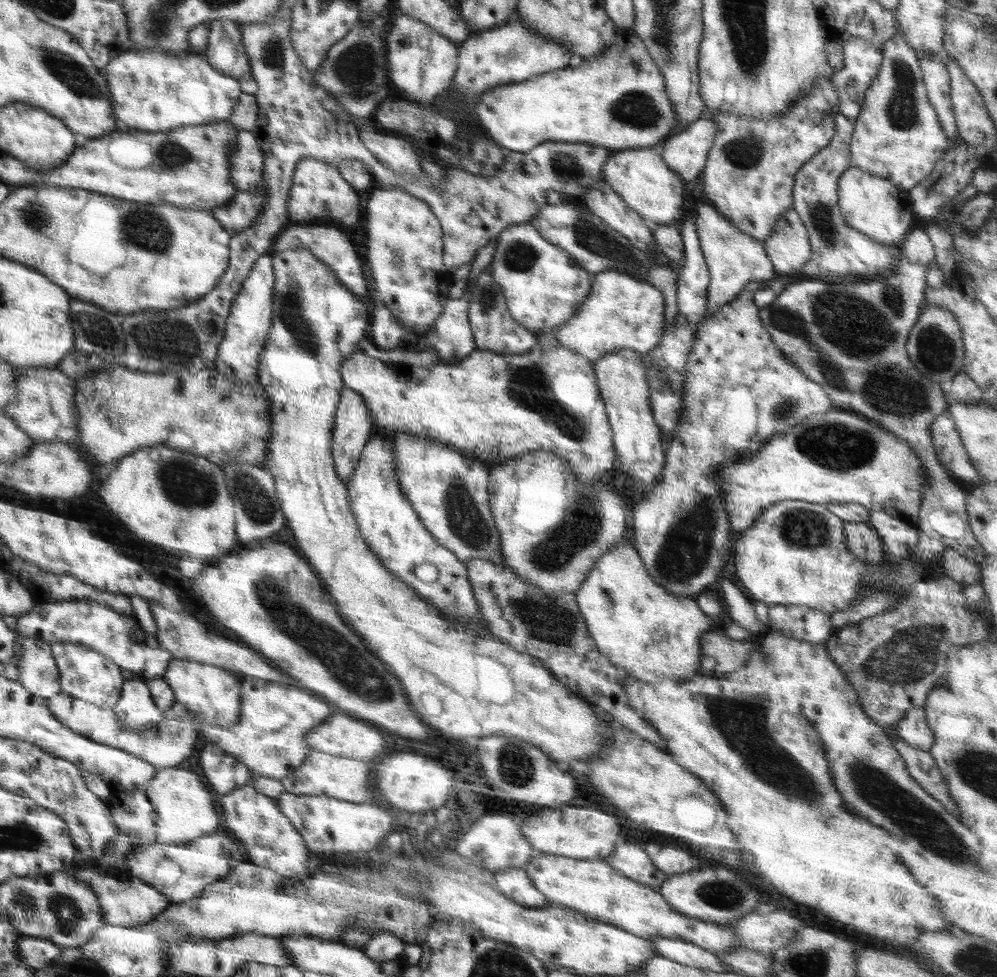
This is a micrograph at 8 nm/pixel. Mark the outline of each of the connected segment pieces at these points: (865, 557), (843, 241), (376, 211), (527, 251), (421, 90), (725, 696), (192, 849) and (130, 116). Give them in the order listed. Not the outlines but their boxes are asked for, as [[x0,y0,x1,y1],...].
[[844,522,884,564],[744,113,897,294],[362,187,450,334],[488,223,594,332],[385,16,459,104],[620,635,954,944],[125,831,247,904],[104,50,243,132]]

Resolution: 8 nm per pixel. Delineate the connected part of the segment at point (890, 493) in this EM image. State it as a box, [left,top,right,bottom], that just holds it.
[718,410,926,533]

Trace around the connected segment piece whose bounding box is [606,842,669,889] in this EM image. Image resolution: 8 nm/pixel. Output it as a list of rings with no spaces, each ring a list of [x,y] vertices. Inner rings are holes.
[[[629,842],[619,845],[606,862],[615,871],[653,889],[658,889],[660,884],[669,877],[654,866],[645,850]]]

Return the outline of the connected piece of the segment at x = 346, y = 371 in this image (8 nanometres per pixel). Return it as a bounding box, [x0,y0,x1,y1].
[340,345,615,482]

